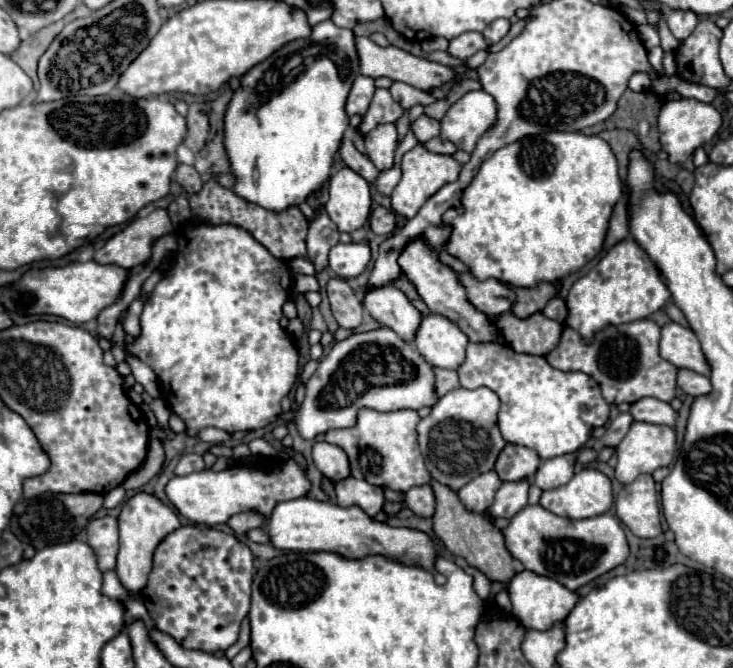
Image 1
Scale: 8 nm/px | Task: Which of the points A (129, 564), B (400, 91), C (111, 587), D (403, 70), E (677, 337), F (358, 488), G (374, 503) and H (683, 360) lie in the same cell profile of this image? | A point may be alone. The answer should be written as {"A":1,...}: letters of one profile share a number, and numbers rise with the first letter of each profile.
{"A":1,"B":2,"C":3,"D":4,"E":5,"F":6,"G":6,"H":5}

